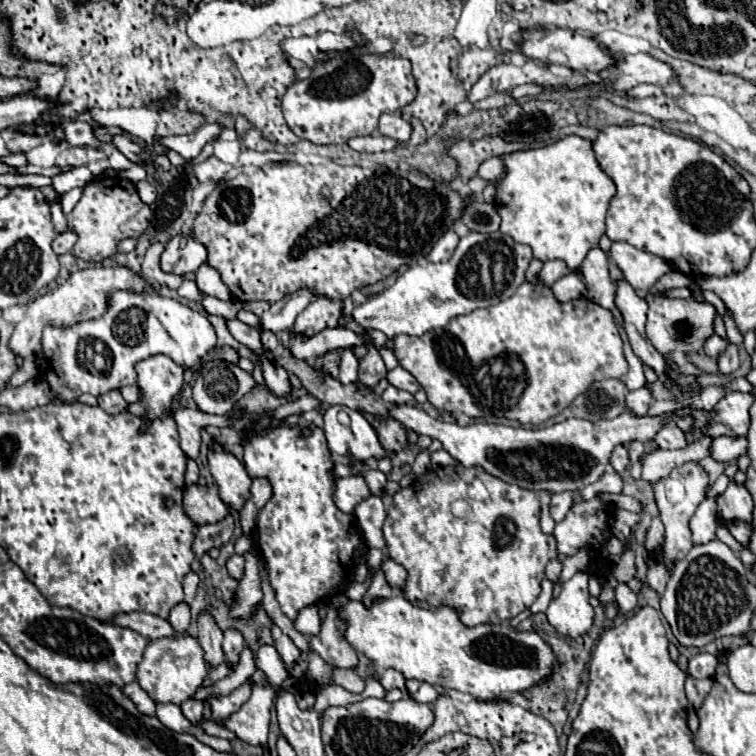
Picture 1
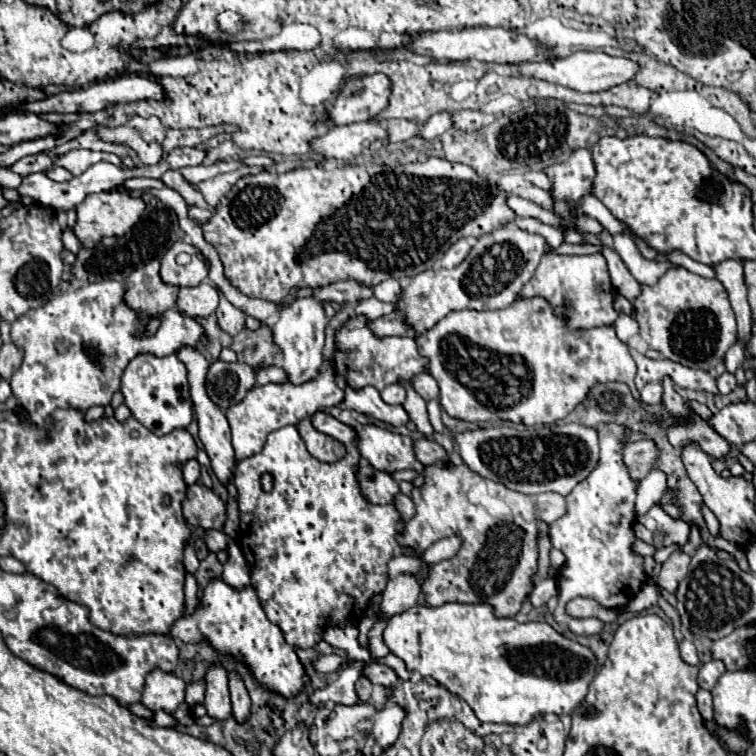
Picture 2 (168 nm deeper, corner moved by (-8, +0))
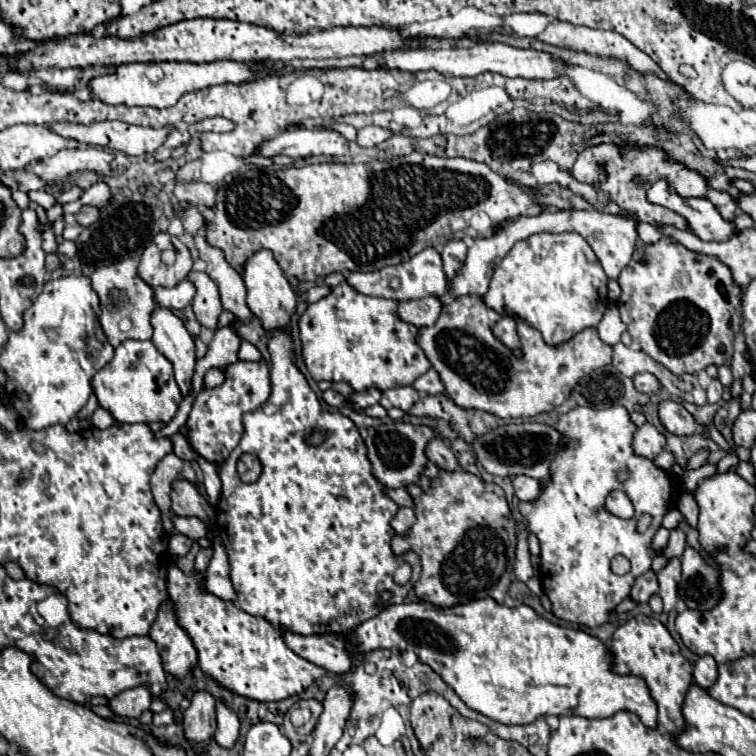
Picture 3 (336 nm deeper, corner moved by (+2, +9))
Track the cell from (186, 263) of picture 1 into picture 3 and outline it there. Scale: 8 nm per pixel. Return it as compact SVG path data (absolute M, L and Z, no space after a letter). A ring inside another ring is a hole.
M158 233L148 247L144 249L142 257L140 257L140 265L138 265L138 273L140 277L152 285L152 287L174 287L180 281L184 281L192 269L192 257L184 255L182 251L176 249L176 263L166 265L162 263L160 255L164 249L176 249L172 243L172 235L168 233Z

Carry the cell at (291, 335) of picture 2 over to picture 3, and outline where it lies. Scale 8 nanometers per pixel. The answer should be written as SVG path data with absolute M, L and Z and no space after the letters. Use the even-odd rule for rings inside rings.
M270 251L254 253L242 275L248 289L250 311L270 327L270 355L272 355L272 395L264 407L244 415L244 435L232 455L218 467L222 481L222 495L216 505L218 535L228 551L230 559L230 579L236 589L236 603L242 611L250 615L260 615L268 619L276 629L292 631L296 635L320 635L330 633L330 623L338 617L346 617L346 633L352 631L362 621L376 617L382 611L380 591L390 591L400 603L420 577L420 557L410 551L410 555L394 555L390 541L394 529L390 521L398 511L398 505L388 499L372 475L370 461L366 457L366 445L356 429L356 425L342 413L330 413L322 409L318 397L312 393L304 373L294 361L290 319L296 313L298 295L290 287L286 275L274 261ZM314 427L326 431L326 441L318 447L310 447L304 437ZM244 453L254 453L262 463L262 475L256 483L244 483L236 473L236 463ZM400 561L412 565L412 577L406 585L394 581L394 571Z

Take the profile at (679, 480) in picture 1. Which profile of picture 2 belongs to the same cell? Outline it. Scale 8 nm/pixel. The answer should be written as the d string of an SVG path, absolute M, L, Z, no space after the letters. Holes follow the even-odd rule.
M680 548L662 564L662 572L658 576L658 586L662 586L666 592L674 594L680 580L686 576L690 564L690 556L684 554Z

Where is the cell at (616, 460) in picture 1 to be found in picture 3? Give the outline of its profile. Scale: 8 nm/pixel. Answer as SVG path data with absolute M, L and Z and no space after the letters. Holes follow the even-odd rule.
M644 423L642 427L638 427L638 429L636 429L632 447L634 447L636 455L646 457L646 459L654 459L654 457L662 451L664 443L666 443L664 435L662 435L662 433L658 433L654 425Z

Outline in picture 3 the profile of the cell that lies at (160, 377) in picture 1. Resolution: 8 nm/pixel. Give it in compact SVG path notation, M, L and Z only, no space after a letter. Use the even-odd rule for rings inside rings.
M124 341L116 349L114 359L94 375L92 385L100 407L108 409L118 423L170 423L184 399L176 387L172 363L152 341Z

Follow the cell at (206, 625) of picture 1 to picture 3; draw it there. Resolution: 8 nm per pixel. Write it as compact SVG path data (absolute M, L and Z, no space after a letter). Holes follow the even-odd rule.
M196 691L194 697L192 697L192 703L190 707L184 711L184 733L188 739L192 739L198 747L206 747L210 737L214 735L216 731L216 699L210 691Z

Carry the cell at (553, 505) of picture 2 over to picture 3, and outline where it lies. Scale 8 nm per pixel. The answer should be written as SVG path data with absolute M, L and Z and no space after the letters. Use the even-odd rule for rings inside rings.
M524 475L514 477L514 479L512 479L512 485L514 485L516 497L518 497L520 501L524 501L524 499L536 499L536 495L540 493L538 481L534 481L534 479L530 479L530 477L524 477Z

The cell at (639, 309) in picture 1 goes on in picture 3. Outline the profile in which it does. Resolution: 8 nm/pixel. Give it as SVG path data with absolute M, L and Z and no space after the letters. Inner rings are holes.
M666 399L658 405L658 417L660 423L666 427L666 431L670 431L672 435L696 435L702 433L702 425L684 409L682 403Z

